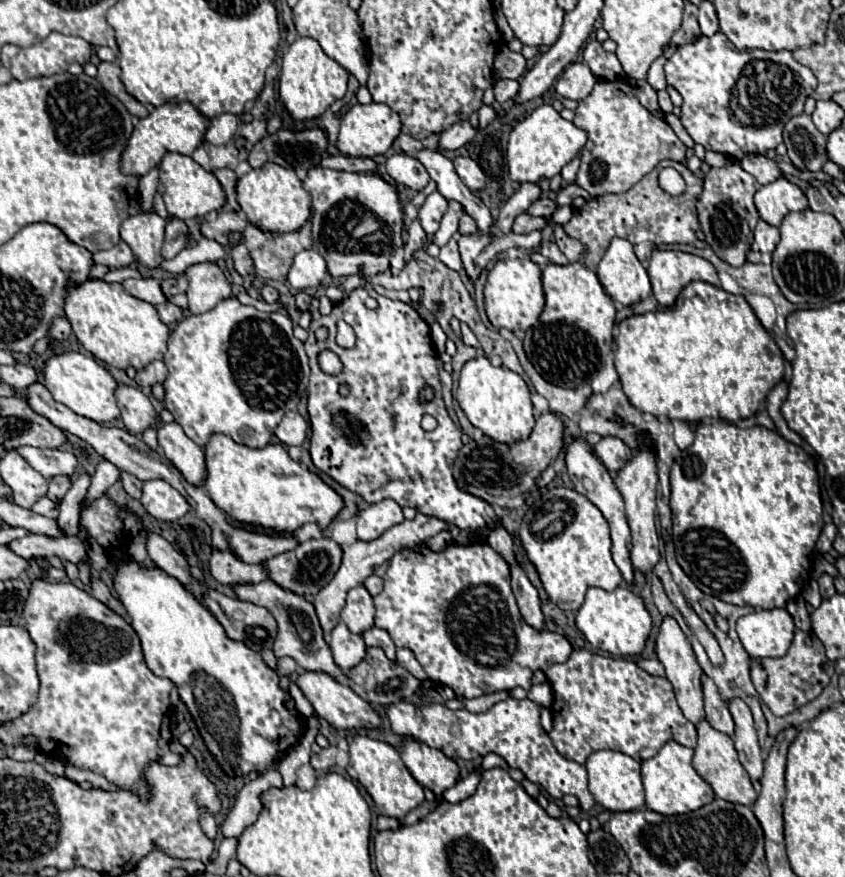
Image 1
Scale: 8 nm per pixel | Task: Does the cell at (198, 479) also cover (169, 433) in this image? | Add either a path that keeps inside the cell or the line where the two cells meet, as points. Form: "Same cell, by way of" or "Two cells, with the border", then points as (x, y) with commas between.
Same cell, by way of (189, 451)

